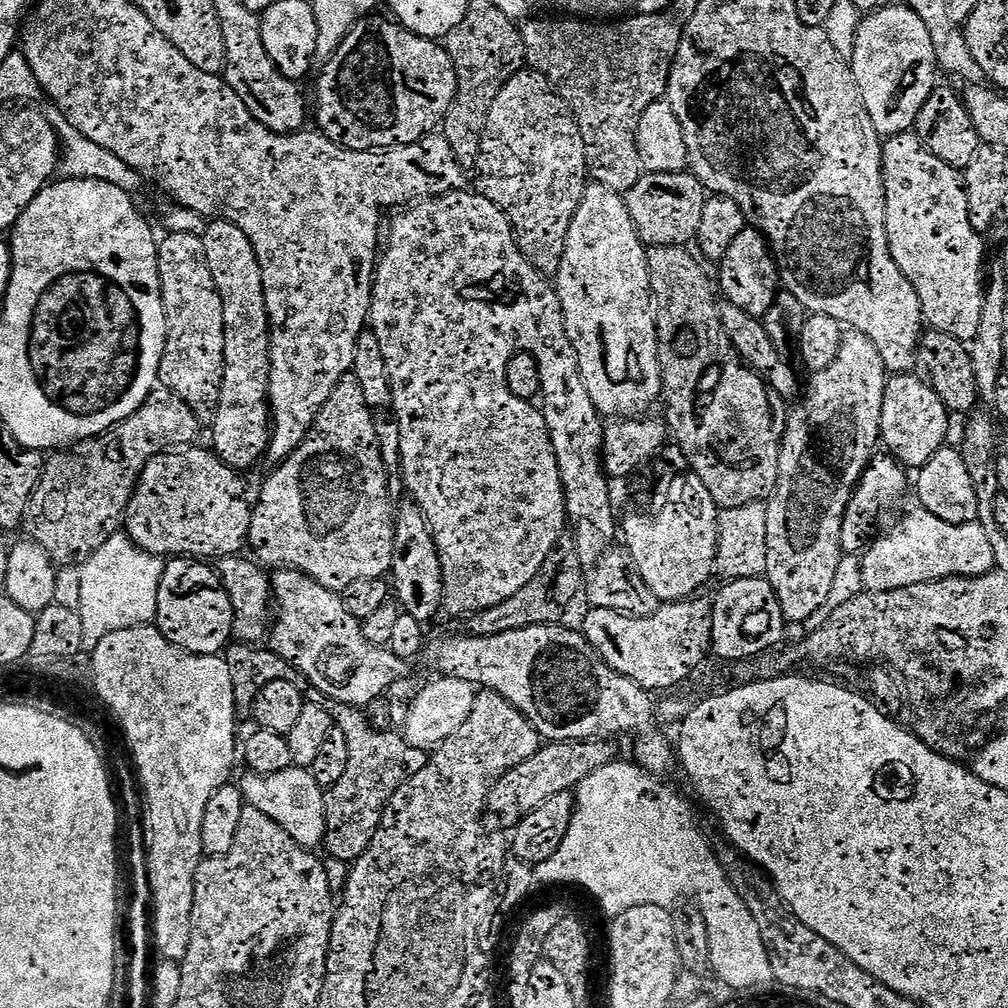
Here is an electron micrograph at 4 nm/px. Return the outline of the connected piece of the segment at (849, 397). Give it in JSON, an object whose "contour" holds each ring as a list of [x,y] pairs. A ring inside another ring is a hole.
{"contour":[[[845,331],[842,342],[838,346],[838,356],[826,370],[815,373],[811,377],[812,381],[808,384],[808,389],[804,392],[804,401],[796,409],[787,413],[784,422],[784,437],[780,439],[780,457],[778,458],[777,484],[771,496],[766,500],[766,570],[764,576],[770,582],[774,594],[778,598],[778,606],[782,608],[782,614],[789,625],[796,624],[802,626],[822,602],[830,594],[834,586],[834,574],[838,574],[838,566],[842,559],[840,550],[840,530],[842,528],[842,514],[846,512],[846,502],[856,489],[856,483],[860,481],[860,475],[871,462],[872,457],[877,455],[880,439],[880,423],[882,422],[882,398],[884,397],[884,385],[886,383],[886,369],[882,362],[882,354],[878,354],[878,346],[870,342],[870,338],[861,332]]]}

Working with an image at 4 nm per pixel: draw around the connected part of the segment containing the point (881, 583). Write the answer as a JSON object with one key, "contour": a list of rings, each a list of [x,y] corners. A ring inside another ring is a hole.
{"contour":[[[913,507],[913,512],[908,512],[888,533],[877,535],[872,543],[864,549],[860,556],[860,570],[862,572],[862,582],[865,589],[870,592],[885,592],[886,590],[898,590],[906,586],[914,586],[915,584],[925,584],[931,580],[945,580],[951,576],[985,576],[986,573],[996,568],[996,559],[994,558],[994,548],[990,546],[990,538],[986,534],[986,530],[980,523],[975,524],[951,524],[950,522],[942,522],[942,518],[934,518],[934,514],[930,514],[925,508]]]}

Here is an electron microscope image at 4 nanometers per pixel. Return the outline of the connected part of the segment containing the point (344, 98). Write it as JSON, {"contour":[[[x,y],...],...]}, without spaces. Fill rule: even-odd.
{"contour":[[[369,14],[364,19],[359,20],[346,34],[346,38],[338,46],[338,50],[332,57],[323,61],[320,77],[316,80],[316,124],[315,127],[325,136],[343,148],[350,150],[362,150],[370,152],[373,150],[383,150],[385,148],[395,148],[397,144],[415,144],[426,135],[435,133],[438,125],[449,115],[456,99],[456,71],[452,65],[452,60],[448,56],[447,47],[441,46],[435,40],[428,40],[424,36],[416,36],[408,31],[395,19],[387,15]]]}

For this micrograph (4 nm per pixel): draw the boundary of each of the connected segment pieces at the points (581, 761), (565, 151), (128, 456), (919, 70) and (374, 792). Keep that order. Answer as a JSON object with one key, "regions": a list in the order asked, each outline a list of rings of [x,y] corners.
{"regions":[[[[593,738],[591,740],[558,740],[545,743],[532,758],[527,758],[509,772],[497,776],[488,789],[487,807],[500,815],[500,820],[509,826],[519,824],[520,819],[533,812],[546,802],[546,798],[554,798],[554,794],[575,789],[576,785],[586,779],[594,770],[611,764],[617,759],[618,752],[611,739]]],[[[521,70],[504,83],[502,90],[488,105],[486,115],[484,132],[479,133],[480,153],[474,165],[475,171],[480,171],[478,191],[507,214],[512,231],[516,233],[516,244],[526,259],[545,277],[555,277],[570,222],[584,197],[589,179],[588,159],[584,156],[584,143],[579,138],[572,111],[556,95],[542,73]]],[[[158,386],[148,395],[144,405],[135,414],[113,426],[103,436],[97,436],[95,440],[75,450],[53,451],[44,461],[44,472],[28,503],[22,525],[23,535],[38,546],[42,546],[42,550],[46,550],[52,563],[57,566],[85,564],[94,554],[94,550],[102,546],[102,542],[117,535],[124,511],[128,509],[136,481],[140,479],[146,462],[150,462],[150,458],[163,452],[195,445],[200,424],[202,424],[201,417],[196,416],[194,410],[190,410],[190,406],[186,406],[186,402],[178,398],[178,394],[174,394],[169,388]]],[[[889,4],[876,12],[867,13],[860,21],[855,38],[854,54],[850,61],[852,76],[859,88],[860,97],[870,114],[874,128],[882,138],[909,132],[915,127],[918,114],[925,105],[926,98],[937,87],[939,64],[934,54],[934,44],[922,18],[903,4]]],[[[314,687],[306,692],[307,703],[322,706],[332,716],[332,722],[337,733],[344,735],[344,748],[348,751],[348,761],[344,764],[344,773],[324,794],[324,809],[326,810],[326,834],[322,845],[323,851],[328,851],[336,860],[355,862],[370,846],[376,829],[380,826],[380,816],[390,798],[406,783],[422,766],[428,764],[429,753],[423,748],[415,748],[405,744],[399,731],[383,732],[375,728],[359,707],[350,704],[340,704]]]]}

